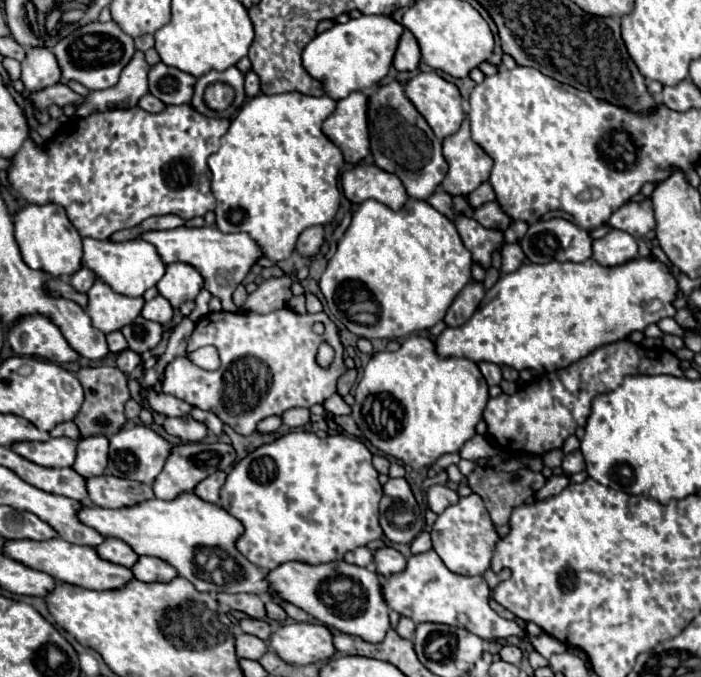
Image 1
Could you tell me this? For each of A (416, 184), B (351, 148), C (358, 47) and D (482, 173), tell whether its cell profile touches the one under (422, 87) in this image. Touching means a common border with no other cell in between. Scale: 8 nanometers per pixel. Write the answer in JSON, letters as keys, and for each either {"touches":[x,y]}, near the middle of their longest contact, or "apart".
{"A":{"touches":[421,113]},"B":"apart","C":"apart","D":{"touches":[457,131]}}

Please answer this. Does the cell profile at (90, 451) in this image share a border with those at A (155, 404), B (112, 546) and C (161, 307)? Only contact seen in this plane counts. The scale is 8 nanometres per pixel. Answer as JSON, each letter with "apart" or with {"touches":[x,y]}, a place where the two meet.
{"A":"apart","B":"apart","C":"apart"}

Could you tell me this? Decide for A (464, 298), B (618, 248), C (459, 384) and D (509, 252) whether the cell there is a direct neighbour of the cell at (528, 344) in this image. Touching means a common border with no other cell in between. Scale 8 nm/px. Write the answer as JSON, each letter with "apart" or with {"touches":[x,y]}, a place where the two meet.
{"A":{"touches":[471,315]},"B":{"touches":[615,265]},"C":{"touches":[451,356]},"D":{"touches":[514,270]}}

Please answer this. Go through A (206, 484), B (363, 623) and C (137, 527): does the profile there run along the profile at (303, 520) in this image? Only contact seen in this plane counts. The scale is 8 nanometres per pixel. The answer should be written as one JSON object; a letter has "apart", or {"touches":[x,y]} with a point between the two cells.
{"A":{"touches":[221,487]},"B":{"touches":[303,562]},"C":{"touches":[238,536]}}

